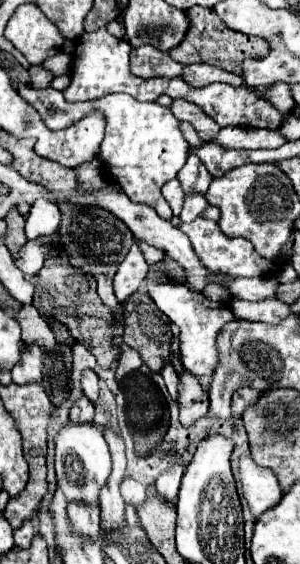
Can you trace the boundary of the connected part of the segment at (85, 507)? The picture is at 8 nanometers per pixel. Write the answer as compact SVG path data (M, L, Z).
M70 502L68 518L80 536L90 536L98 540L98 534L100 534L100 504L98 502L94 504Z

